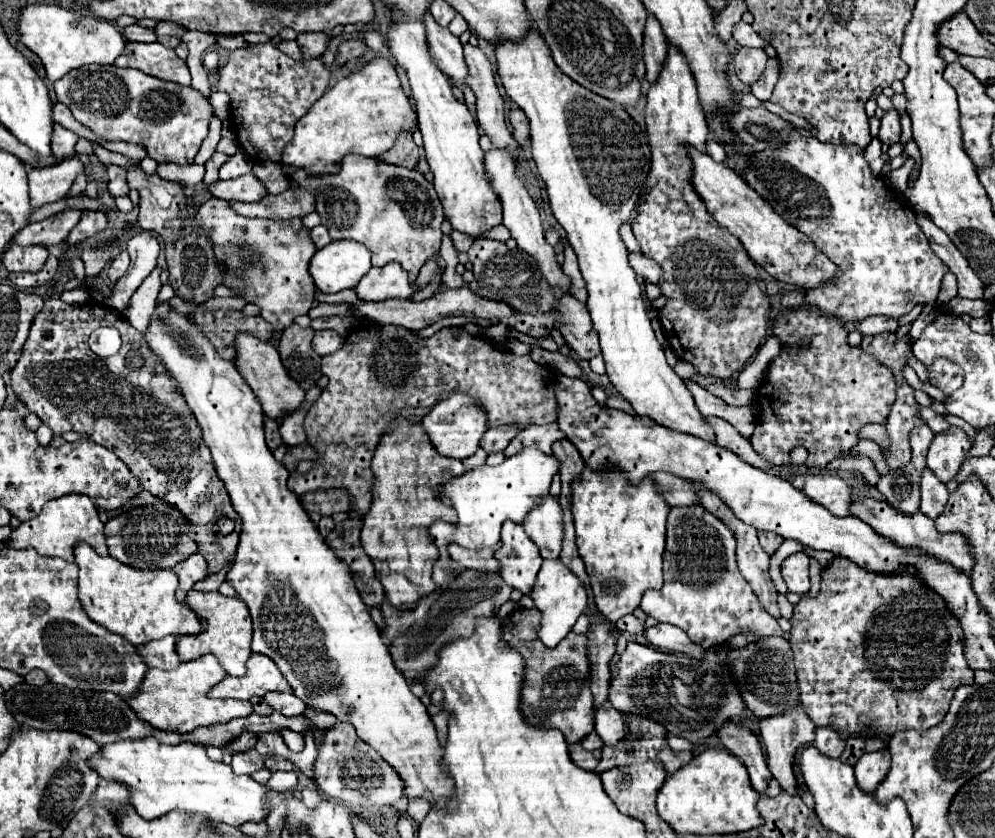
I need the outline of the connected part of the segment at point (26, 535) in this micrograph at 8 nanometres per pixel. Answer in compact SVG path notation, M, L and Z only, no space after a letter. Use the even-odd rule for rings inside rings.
M70 493L54 501L48 501L40 515L20 523L20 527L16 527L10 535L10 545L16 549L32 547L42 555L62 557L66 561L74 561L74 545L78 541L86 541L88 545L92 545L98 551L98 555L108 555L104 523L100 521L92 499L88 495L78 495L78 493Z

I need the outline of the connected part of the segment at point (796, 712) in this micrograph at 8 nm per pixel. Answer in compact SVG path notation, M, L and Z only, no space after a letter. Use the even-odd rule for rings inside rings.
M802 705L792 707L788 713L760 719L760 735L762 735L762 741L766 745L768 767L770 767L772 775L778 779L778 783L784 791L794 791L796 793L796 779L794 779L794 771L792 771L794 753L798 749L798 743L810 743L814 739L814 731L816 731L816 725L806 715Z

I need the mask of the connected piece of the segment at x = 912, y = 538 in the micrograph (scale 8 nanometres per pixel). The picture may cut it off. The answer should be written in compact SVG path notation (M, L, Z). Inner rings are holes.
M854 497L854 503L850 505L850 513L858 515L878 535L890 539L892 543L896 543L900 547L920 549L920 551L928 553L930 557L934 557L938 561L952 563L954 567L962 569L964 573L970 573L970 567L974 565L970 549L966 547L966 539L962 539L960 535L940 535L934 527L934 521L928 515L924 515L922 511L916 511L914 515L908 515L908 513L902 513L902 511L890 507L886 501L875 500L872 497Z

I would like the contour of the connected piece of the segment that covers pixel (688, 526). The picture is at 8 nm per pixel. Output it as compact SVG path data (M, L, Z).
M700 505L672 507L668 515L668 539L666 539L666 551L664 551L664 587L660 591L646 591L642 595L640 607L656 621L678 625L680 629L686 631L686 635L696 645L704 649L724 643L726 639L742 631L754 631L760 637L784 633L778 621L762 607L752 587L740 575L740 569L736 565L736 539L732 531L718 517L714 517L708 511L702 511Z

